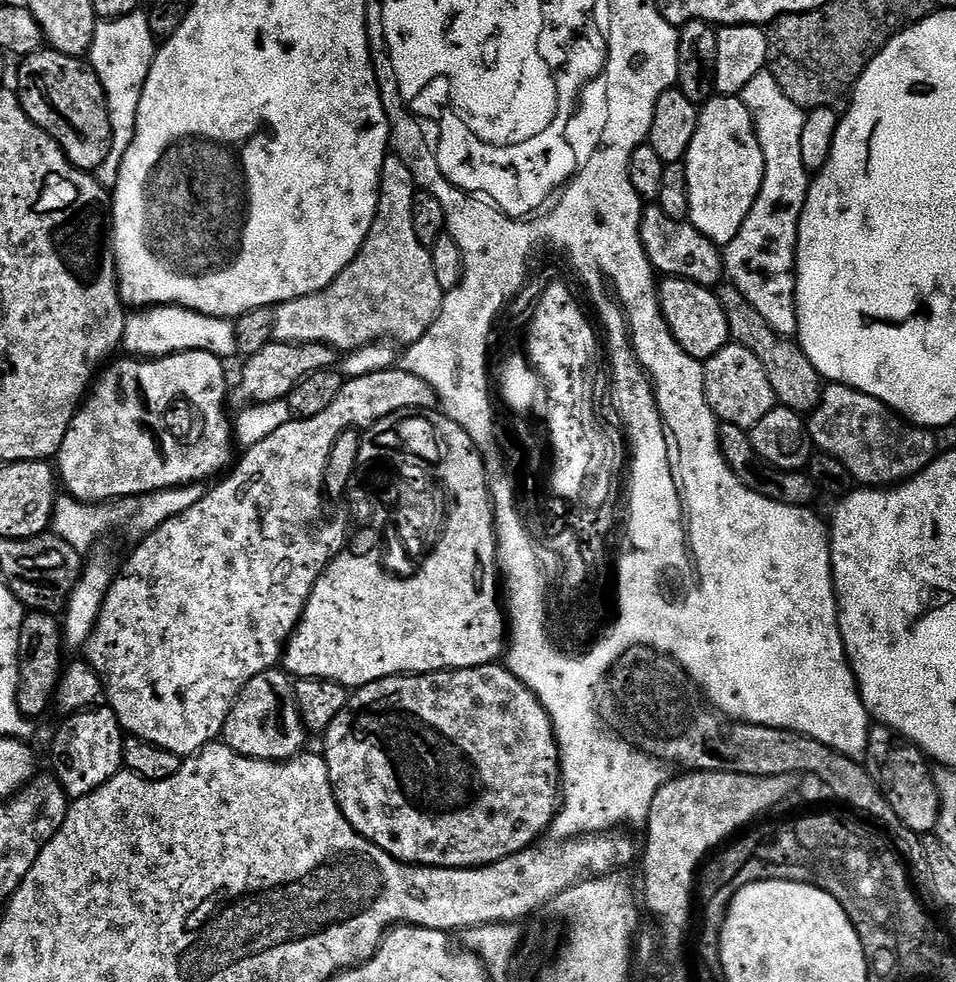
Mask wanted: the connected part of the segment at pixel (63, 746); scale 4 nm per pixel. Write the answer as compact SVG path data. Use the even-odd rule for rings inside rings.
M97 706L88 712L78 712L67 717L68 720L56 732L56 741L52 744L52 756L56 759L56 776L59 787L64 789L68 798L88 796L97 792L107 780L114 778L124 768L124 741L126 733L121 728L114 710L107 706Z

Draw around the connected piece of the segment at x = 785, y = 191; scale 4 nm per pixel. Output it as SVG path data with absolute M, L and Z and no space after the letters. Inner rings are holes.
M768 70L746 82L742 99L756 124L756 136L762 146L764 181L750 214L746 214L746 222L742 222L742 230L738 230L738 234L723 249L724 271L730 283L746 298L746 302L750 302L750 306L754 306L754 310L762 314L764 321L779 336L792 338L796 336L796 239L798 222L810 183L810 174L804 169L802 162L802 126L806 112L790 102L790 98L786 98L782 86L778 86Z

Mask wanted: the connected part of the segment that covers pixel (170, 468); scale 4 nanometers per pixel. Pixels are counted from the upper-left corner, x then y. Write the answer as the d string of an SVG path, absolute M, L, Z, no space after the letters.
M176 352L172 356L159 358L123 359L117 364L109 363L103 369L102 375L95 381L91 391L87 393L79 412L76 413L76 417L66 430L66 438L58 453L58 461L60 460L58 476L63 487L64 484L68 487L65 488L67 495L73 496L81 504L97 505L111 501L113 498L139 498L149 492L161 492L164 488L182 488L185 484L208 482L211 476L219 477L229 467L228 459L232 456L232 448L234 449L234 428L230 423L230 416L228 420L227 414L224 413L224 395L227 392L229 395L230 392L230 384L228 388L228 380L224 377L225 361L209 352Z

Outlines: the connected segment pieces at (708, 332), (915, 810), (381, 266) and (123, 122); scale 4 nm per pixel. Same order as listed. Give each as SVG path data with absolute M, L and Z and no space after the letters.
M664 278L659 281L658 295L660 313L664 315L672 337L686 354L703 362L718 354L718 350L722 350L730 343L726 310L720 305L720 297L713 289L703 288L702 285L689 280Z
M883 726L869 731L866 764L871 769L872 778L905 829L919 834L935 833L940 817L940 795L930 768L928 772L929 761L919 748L907 742L892 744L892 740L893 733Z
M395 154L384 159L380 175L380 197L374 222L370 226L370 234L360 247L360 252L326 286L322 291L302 298L287 300L284 304L275 305L273 311L273 337L282 344L327 344L341 353L355 352L357 348L365 348L367 344L377 342L393 342L397 340L403 346L411 346L418 342L430 330L436 315L444 304L445 293L438 286L438 277L434 274L434 262L429 249L418 242L418 234L414 234L414 198L417 194L416 183L406 170L406 162L402 162Z
M137 10L130 15L117 16L114 20L104 20L97 23L94 30L90 63L104 87L112 131L106 162L102 162L102 166L96 168L94 175L109 190L116 187L116 175L122 166L122 158L126 150L130 150L130 142L136 129L138 102L142 98L142 90L146 86L146 78L150 74L150 66L157 51L157 41L152 35L148 17L143 11Z

